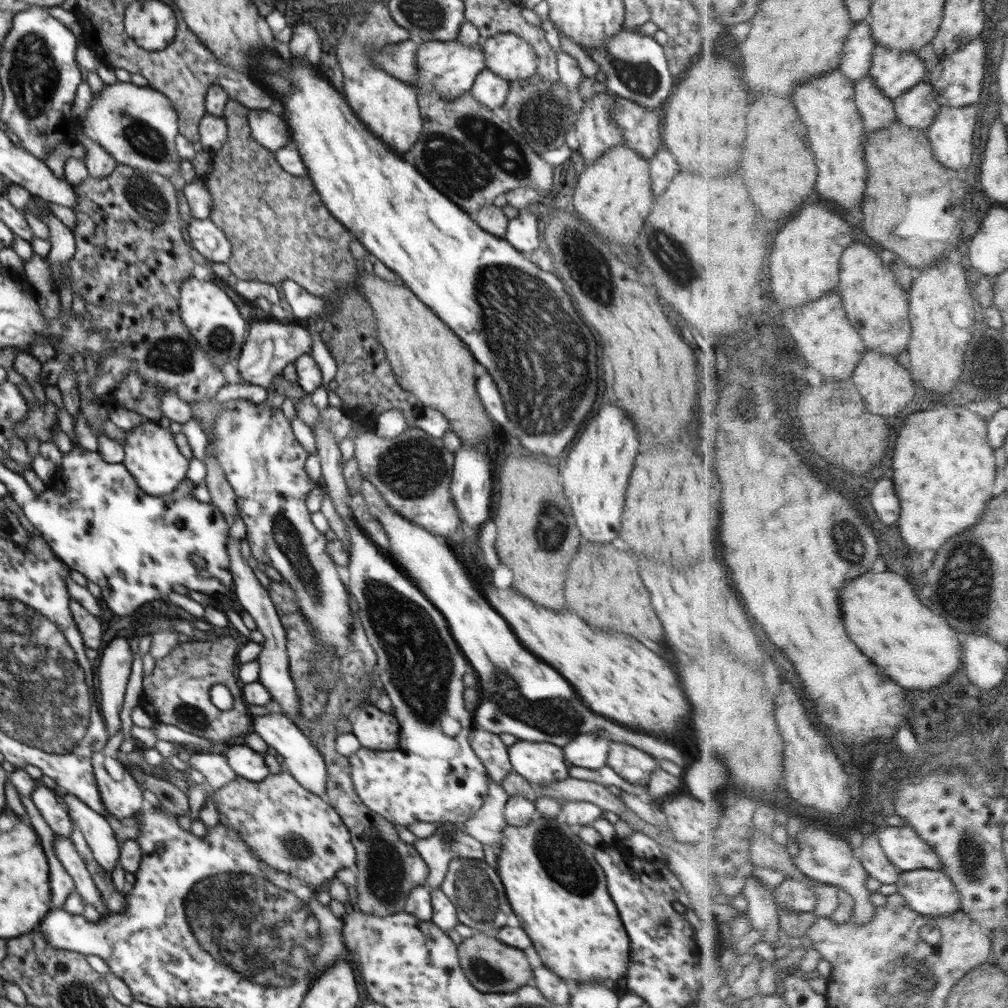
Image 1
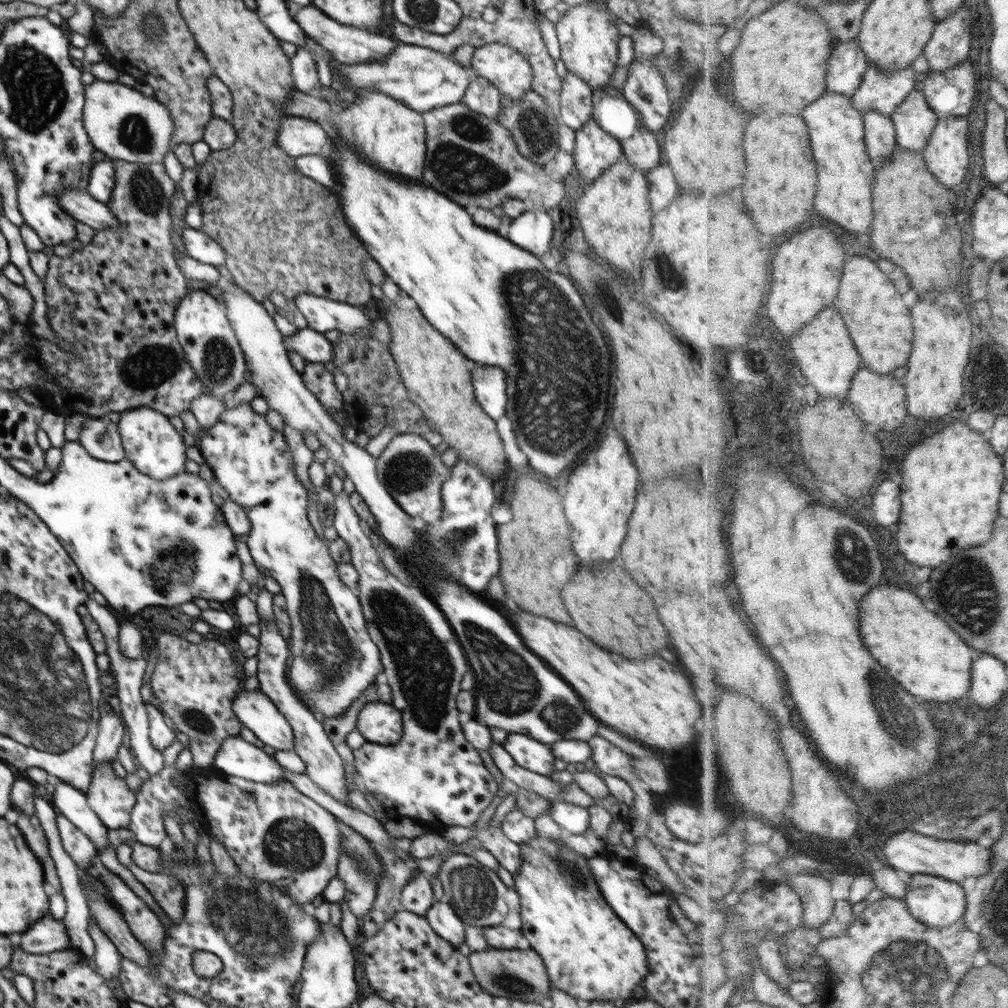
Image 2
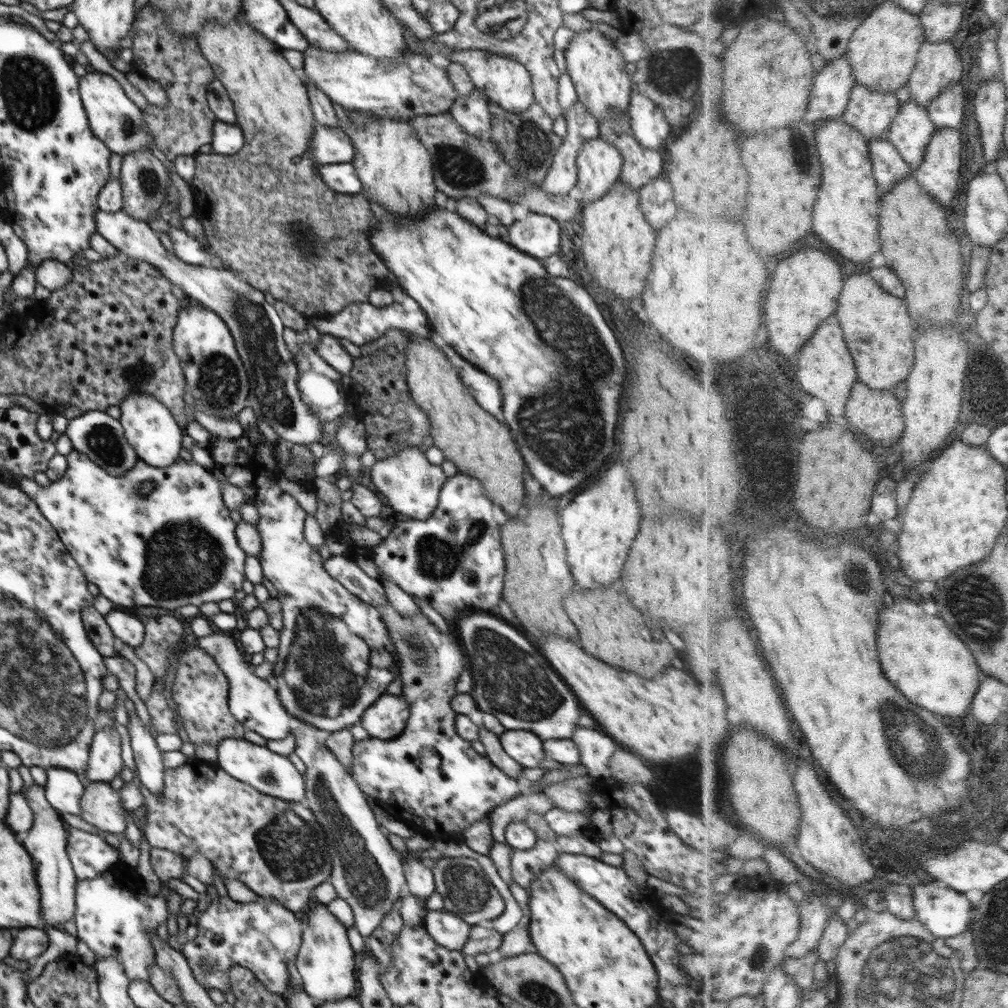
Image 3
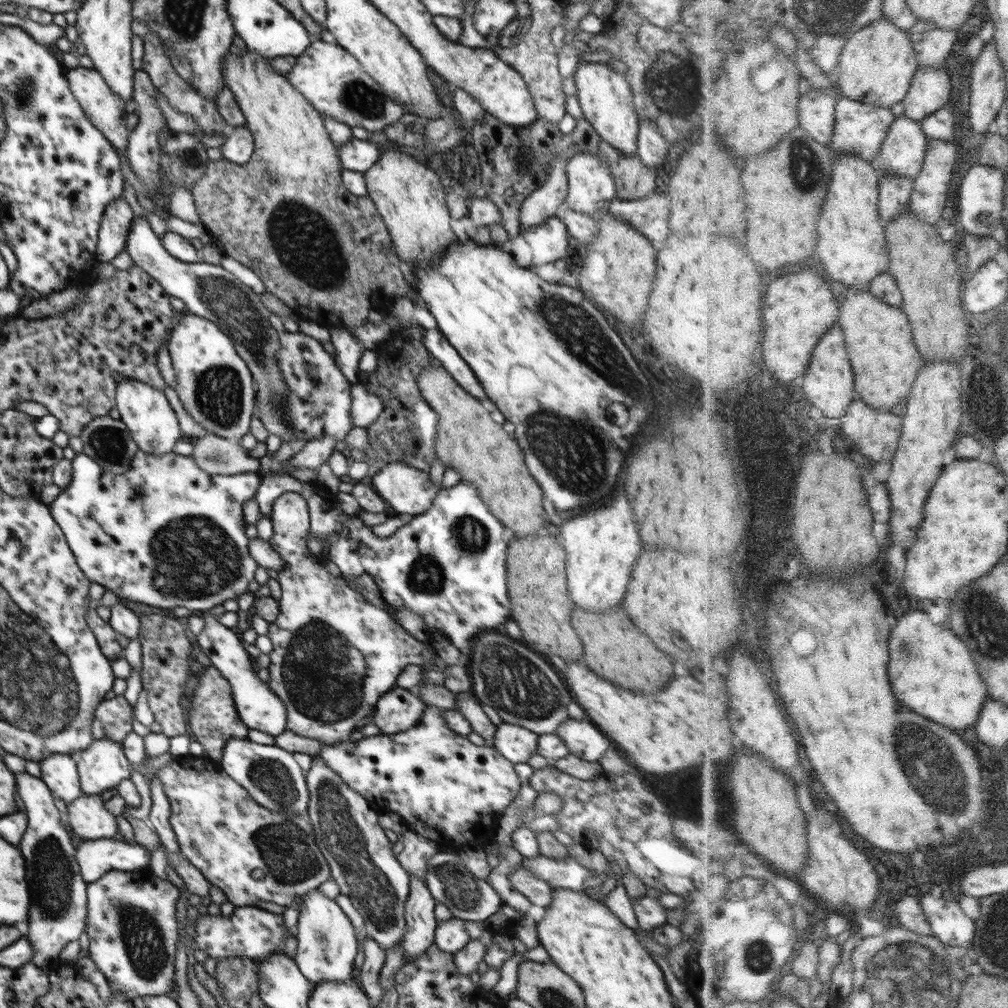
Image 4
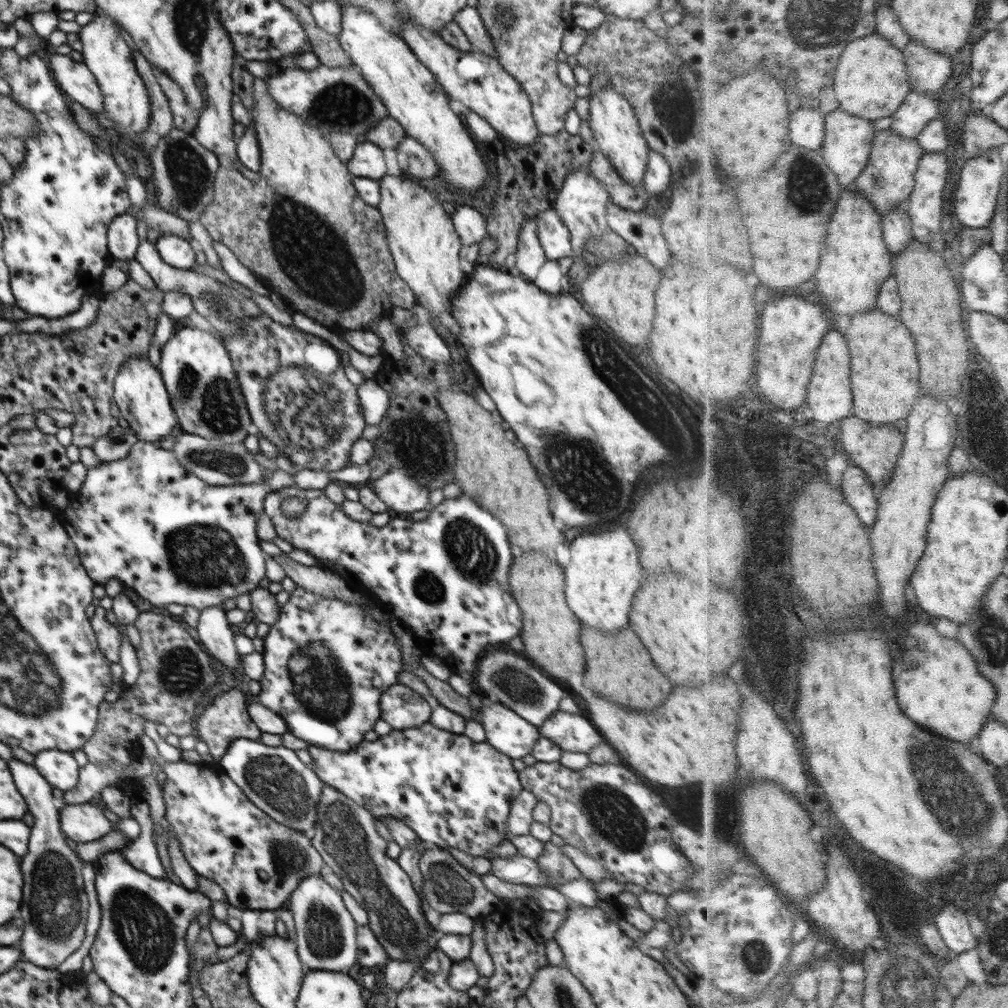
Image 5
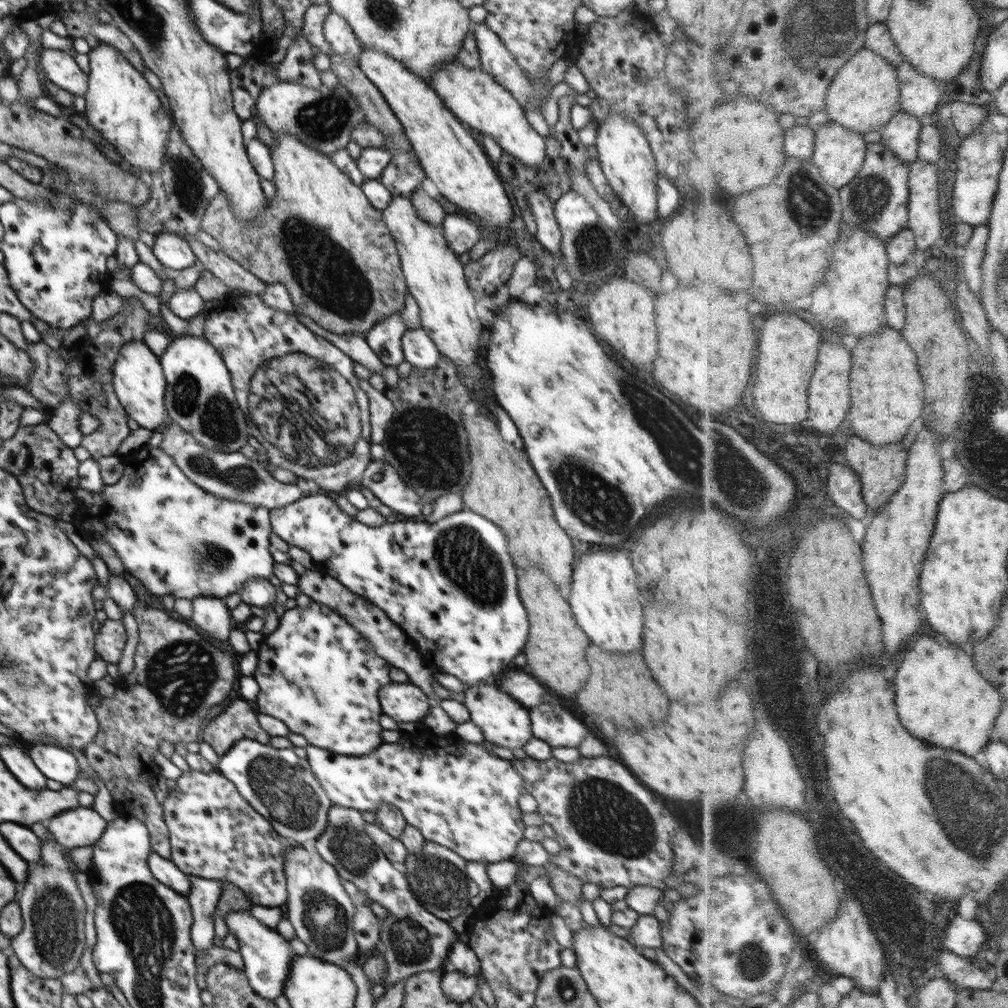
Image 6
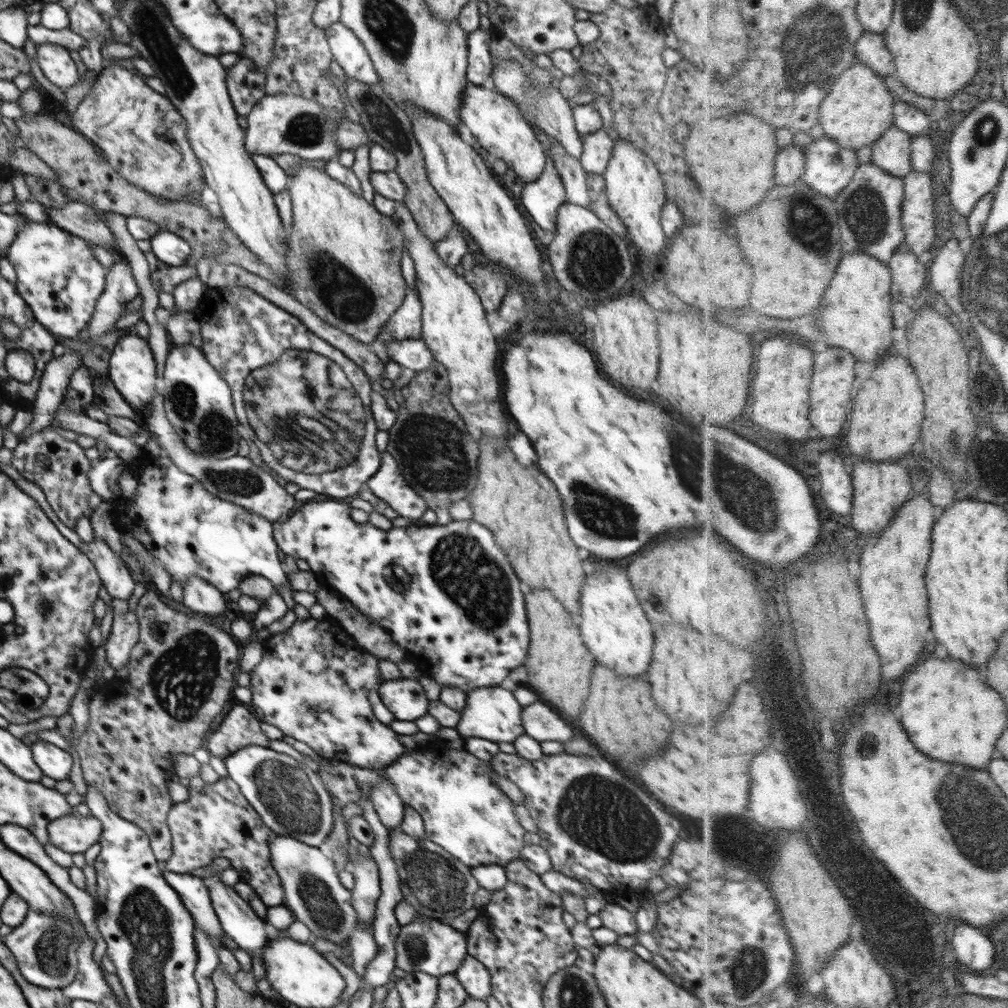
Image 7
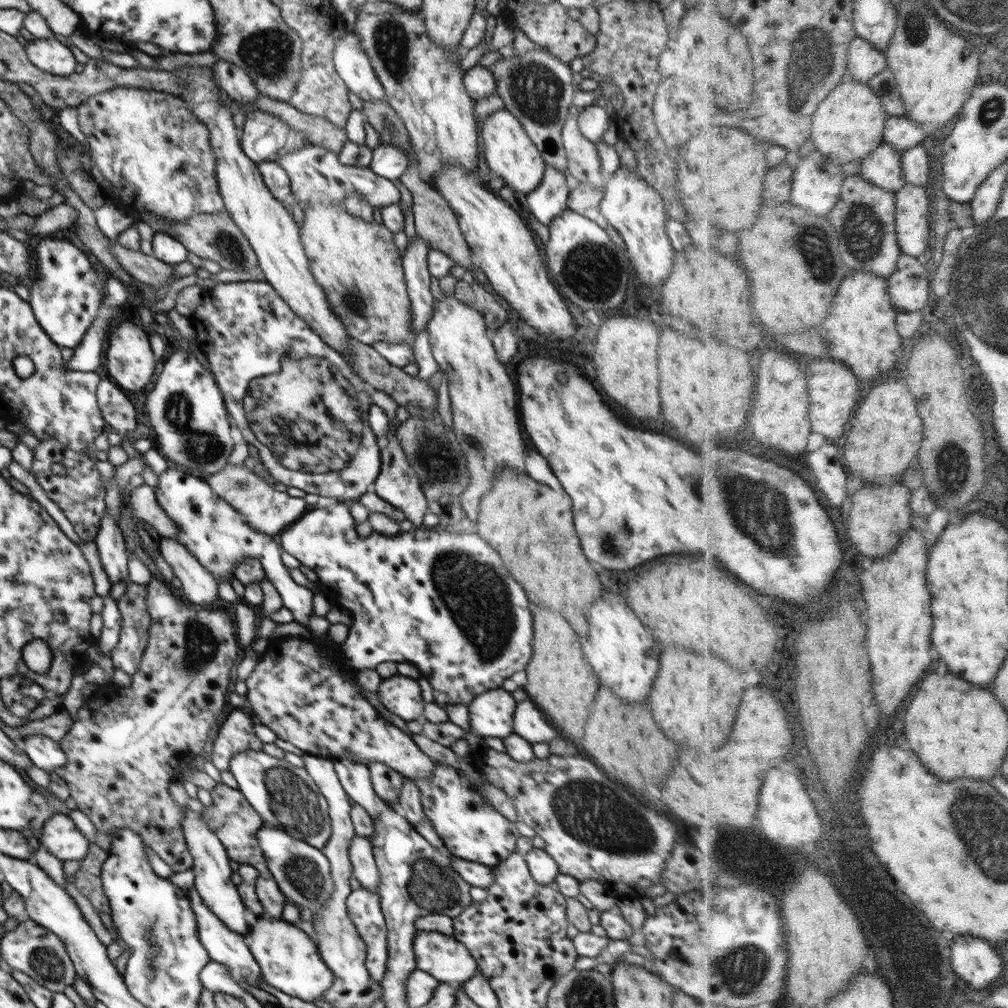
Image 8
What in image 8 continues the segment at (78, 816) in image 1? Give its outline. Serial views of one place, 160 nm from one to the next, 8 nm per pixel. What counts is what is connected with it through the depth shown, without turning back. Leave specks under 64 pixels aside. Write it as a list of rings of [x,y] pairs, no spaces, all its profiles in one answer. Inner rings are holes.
[[[26,735],[24,752],[36,768],[52,772],[66,764],[66,755],[59,742],[44,735]]]

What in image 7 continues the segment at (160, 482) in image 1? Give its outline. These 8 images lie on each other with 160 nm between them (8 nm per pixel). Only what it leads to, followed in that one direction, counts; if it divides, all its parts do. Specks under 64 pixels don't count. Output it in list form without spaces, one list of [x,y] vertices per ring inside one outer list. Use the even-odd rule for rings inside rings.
[[[124,335],[117,339],[109,359],[109,379],[129,405],[140,414],[143,408],[151,406],[153,394],[160,391],[160,381],[156,377],[156,363],[149,348],[149,342],[138,335]]]

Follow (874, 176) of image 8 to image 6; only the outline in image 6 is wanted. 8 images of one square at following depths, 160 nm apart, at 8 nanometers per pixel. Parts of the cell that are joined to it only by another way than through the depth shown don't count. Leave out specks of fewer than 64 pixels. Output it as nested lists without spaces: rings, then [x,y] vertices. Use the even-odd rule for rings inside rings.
[[[902,110],[882,130],[884,144],[888,145],[904,162],[914,164],[920,158],[923,121]]]

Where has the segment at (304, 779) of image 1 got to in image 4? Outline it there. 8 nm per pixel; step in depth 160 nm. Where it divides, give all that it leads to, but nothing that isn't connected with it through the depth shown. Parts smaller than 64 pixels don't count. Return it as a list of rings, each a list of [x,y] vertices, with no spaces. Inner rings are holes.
[[[208,612],[202,613],[202,616],[204,616],[204,629],[197,635],[197,640],[202,652],[210,658],[212,665],[229,682],[240,720],[248,728],[266,732],[274,737],[282,734],[287,729],[286,708],[278,696],[274,696],[274,691],[270,689],[270,686],[257,676],[254,659],[249,652],[246,652],[243,642],[230,628],[222,626],[216,616]]]

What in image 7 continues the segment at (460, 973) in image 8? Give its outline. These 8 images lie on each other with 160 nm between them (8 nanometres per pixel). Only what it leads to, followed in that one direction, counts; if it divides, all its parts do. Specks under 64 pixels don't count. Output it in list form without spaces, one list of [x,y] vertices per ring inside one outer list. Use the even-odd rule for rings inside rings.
[[[423,915],[408,924],[401,925],[398,936],[395,942],[395,965],[406,972],[422,971],[438,978],[454,974],[468,954],[464,931],[452,928],[447,922]]]

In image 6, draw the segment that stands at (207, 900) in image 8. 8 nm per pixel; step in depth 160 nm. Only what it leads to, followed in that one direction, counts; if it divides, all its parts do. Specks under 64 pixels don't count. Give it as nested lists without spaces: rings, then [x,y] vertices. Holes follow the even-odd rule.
[[[232,911],[224,915],[229,932],[238,941],[239,953],[242,955],[245,975],[253,991],[262,998],[273,1000],[283,994],[284,983],[290,974],[293,949],[277,930],[257,921],[250,912]]]

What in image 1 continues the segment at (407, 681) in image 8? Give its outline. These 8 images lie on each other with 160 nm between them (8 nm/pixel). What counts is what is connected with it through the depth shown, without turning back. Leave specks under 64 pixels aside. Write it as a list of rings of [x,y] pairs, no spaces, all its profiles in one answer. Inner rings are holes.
[[[366,703],[352,720],[352,732],[364,748],[373,752],[397,749],[400,723],[394,714],[382,712],[376,705]]]

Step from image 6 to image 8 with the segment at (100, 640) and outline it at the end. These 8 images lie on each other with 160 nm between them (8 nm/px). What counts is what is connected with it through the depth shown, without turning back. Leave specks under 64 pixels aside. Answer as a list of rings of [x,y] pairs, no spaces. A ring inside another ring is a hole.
[[[130,583],[126,588],[126,592],[116,600],[123,623],[118,644],[110,655],[115,668],[121,668],[134,677],[149,641],[151,622],[146,604],[147,586]]]

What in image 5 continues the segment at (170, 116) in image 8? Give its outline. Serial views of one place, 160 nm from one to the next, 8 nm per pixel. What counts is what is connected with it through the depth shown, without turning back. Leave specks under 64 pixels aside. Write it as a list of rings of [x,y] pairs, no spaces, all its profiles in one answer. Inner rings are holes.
[[[95,13],[95,15],[88,25],[81,27],[78,34],[83,44],[81,51],[84,57],[83,64],[88,66],[98,82],[107,117],[118,127],[122,127],[124,133],[122,138],[132,140],[132,137],[144,133],[150,125],[150,113],[152,113],[150,98],[148,98],[146,86],[135,68],[131,48],[118,32],[119,24],[107,14]]]

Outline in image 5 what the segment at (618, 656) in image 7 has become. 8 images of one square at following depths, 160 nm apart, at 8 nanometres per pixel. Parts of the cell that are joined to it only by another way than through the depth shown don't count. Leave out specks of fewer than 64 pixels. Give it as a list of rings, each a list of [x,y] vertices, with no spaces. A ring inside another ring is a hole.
[[[616,524],[610,530],[597,531],[593,534],[578,536],[570,546],[570,566],[566,566],[566,600],[572,612],[580,618],[580,622],[592,626],[592,628],[606,628],[602,632],[616,632],[616,628],[628,626],[628,614],[634,600],[636,590],[642,582],[642,566],[638,560],[638,548],[632,542],[630,534],[624,526]]]

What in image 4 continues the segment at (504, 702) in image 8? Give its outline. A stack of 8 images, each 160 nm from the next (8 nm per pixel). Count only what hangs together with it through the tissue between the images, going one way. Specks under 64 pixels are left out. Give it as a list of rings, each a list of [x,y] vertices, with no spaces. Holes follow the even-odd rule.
[[[502,721],[496,727],[493,746],[511,763],[528,762],[537,752],[539,735],[517,724]]]

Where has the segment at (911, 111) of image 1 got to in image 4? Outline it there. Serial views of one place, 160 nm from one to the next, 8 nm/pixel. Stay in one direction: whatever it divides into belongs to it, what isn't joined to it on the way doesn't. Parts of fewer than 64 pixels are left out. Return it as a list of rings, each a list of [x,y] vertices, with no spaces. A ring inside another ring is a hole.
[[[904,113],[894,121],[890,134],[883,145],[882,153],[873,160],[873,165],[880,176],[884,176],[884,172],[889,172],[889,174],[899,174],[899,176],[917,180],[924,170],[929,145],[930,138],[928,132],[925,131],[923,121],[914,120]]]

